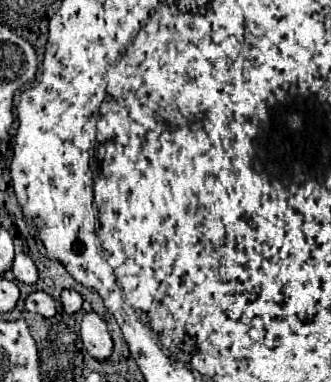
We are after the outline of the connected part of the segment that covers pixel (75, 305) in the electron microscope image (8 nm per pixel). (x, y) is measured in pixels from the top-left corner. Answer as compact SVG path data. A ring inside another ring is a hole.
M74 290L62 292L60 302L64 306L64 312L68 312L68 314L76 314L76 312L82 310L82 296L78 292L74 292Z

